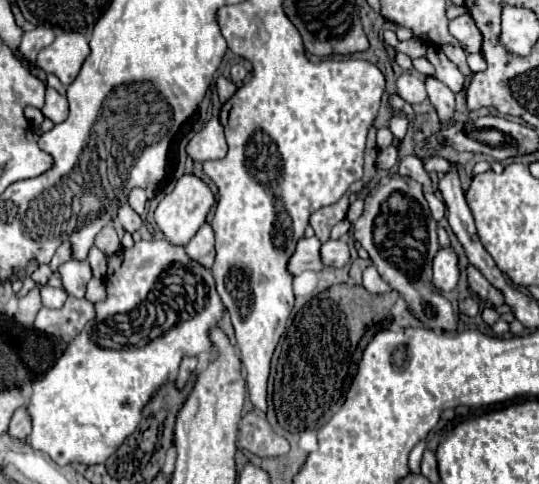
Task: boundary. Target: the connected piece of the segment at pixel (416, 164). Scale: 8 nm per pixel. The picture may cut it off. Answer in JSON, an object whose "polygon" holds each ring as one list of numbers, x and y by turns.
{"polygon":[[409,155,409,157,403,157,403,159,401,159,399,175,415,179,415,181,417,181,417,183,421,183,423,187,429,187,429,185,431,185,431,179,429,179,429,175,425,173,423,163,421,163,417,157,413,157,413,155]]}

